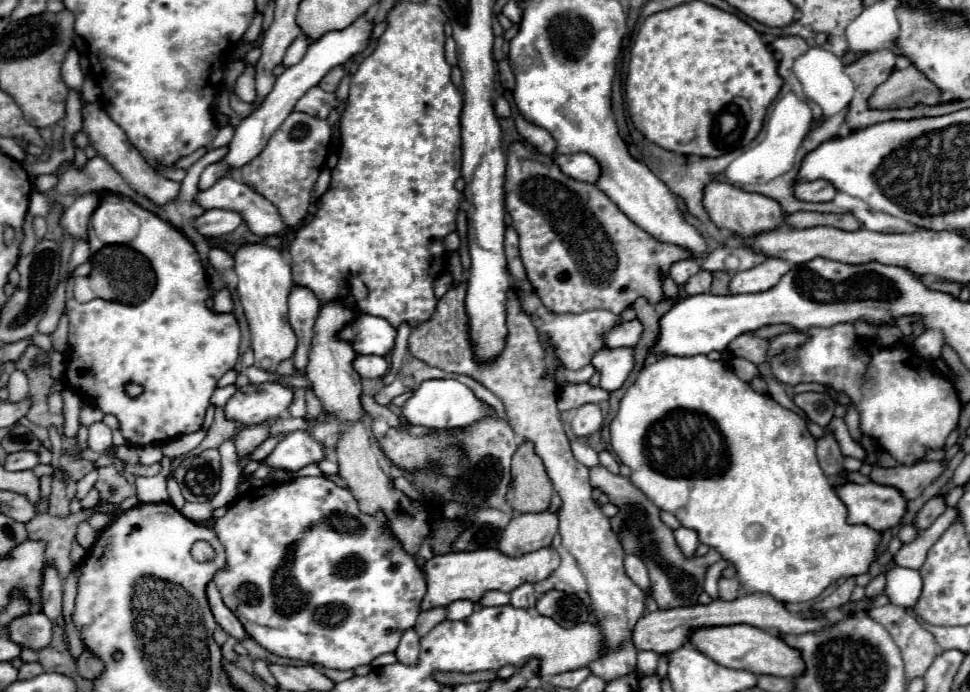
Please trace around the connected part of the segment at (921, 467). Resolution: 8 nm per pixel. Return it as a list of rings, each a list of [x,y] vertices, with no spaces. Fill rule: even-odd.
[[[930,460],[918,462],[914,466],[896,466],[896,468],[882,468],[874,466],[870,478],[876,484],[896,486],[906,500],[914,500],[922,494],[926,486],[930,486],[942,472],[946,470],[944,460]]]

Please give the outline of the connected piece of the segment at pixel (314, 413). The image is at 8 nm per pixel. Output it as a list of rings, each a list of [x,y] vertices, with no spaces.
[[[306,388],[306,420],[314,420],[322,414],[322,406],[318,402],[318,398],[314,396],[314,392],[310,388]]]

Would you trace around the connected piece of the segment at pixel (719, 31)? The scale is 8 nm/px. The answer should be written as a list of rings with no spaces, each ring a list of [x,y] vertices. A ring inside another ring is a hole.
[[[686,2],[670,10],[648,16],[636,34],[630,50],[630,66],[626,80],[626,104],[634,126],[654,144],[678,152],[696,156],[724,156],[732,150],[748,146],[760,132],[768,106],[774,102],[784,80],[778,74],[778,62],[772,50],[762,42],[760,34],[742,18],[732,12],[720,10],[706,2]],[[734,98],[746,98],[750,102],[750,120],[744,130],[736,130],[734,136],[720,136],[716,116]]]

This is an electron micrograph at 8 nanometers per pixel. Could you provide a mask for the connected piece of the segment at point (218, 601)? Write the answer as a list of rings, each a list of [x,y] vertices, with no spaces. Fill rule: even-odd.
[[[214,582],[208,584],[208,600],[210,600],[210,608],[212,608],[212,614],[214,614],[216,622],[218,622],[230,636],[234,636],[236,640],[248,638],[248,632],[244,630],[242,622],[232,614],[232,610],[228,610],[228,606],[224,606],[222,596],[220,596],[220,592],[216,590]]]

